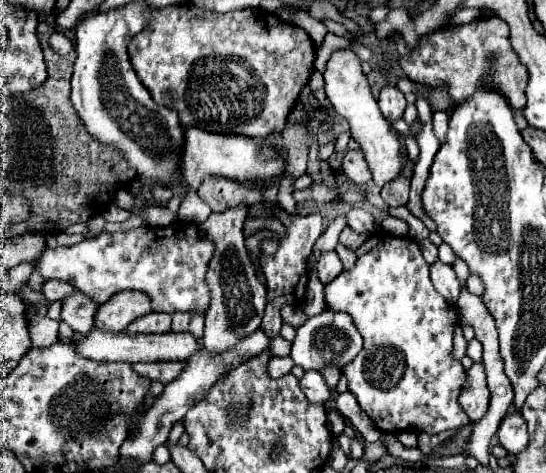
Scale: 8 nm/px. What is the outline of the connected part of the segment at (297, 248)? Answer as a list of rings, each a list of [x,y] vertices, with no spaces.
[[[276,210],[276,218],[282,220],[282,224],[286,226],[286,238],[280,240],[280,248],[274,256],[260,256],[260,266],[264,270],[266,276],[266,288],[268,288],[268,304],[266,304],[266,314],[262,320],[262,328],[270,334],[270,336],[278,336],[280,328],[282,328],[282,318],[280,318],[280,306],[276,304],[280,302],[278,296],[288,296],[288,298],[296,298],[302,300],[306,294],[306,282],[308,282],[308,262],[306,258],[312,252],[314,242],[320,238],[322,234],[322,218],[320,214],[308,214],[308,216],[290,216],[282,210]]]

